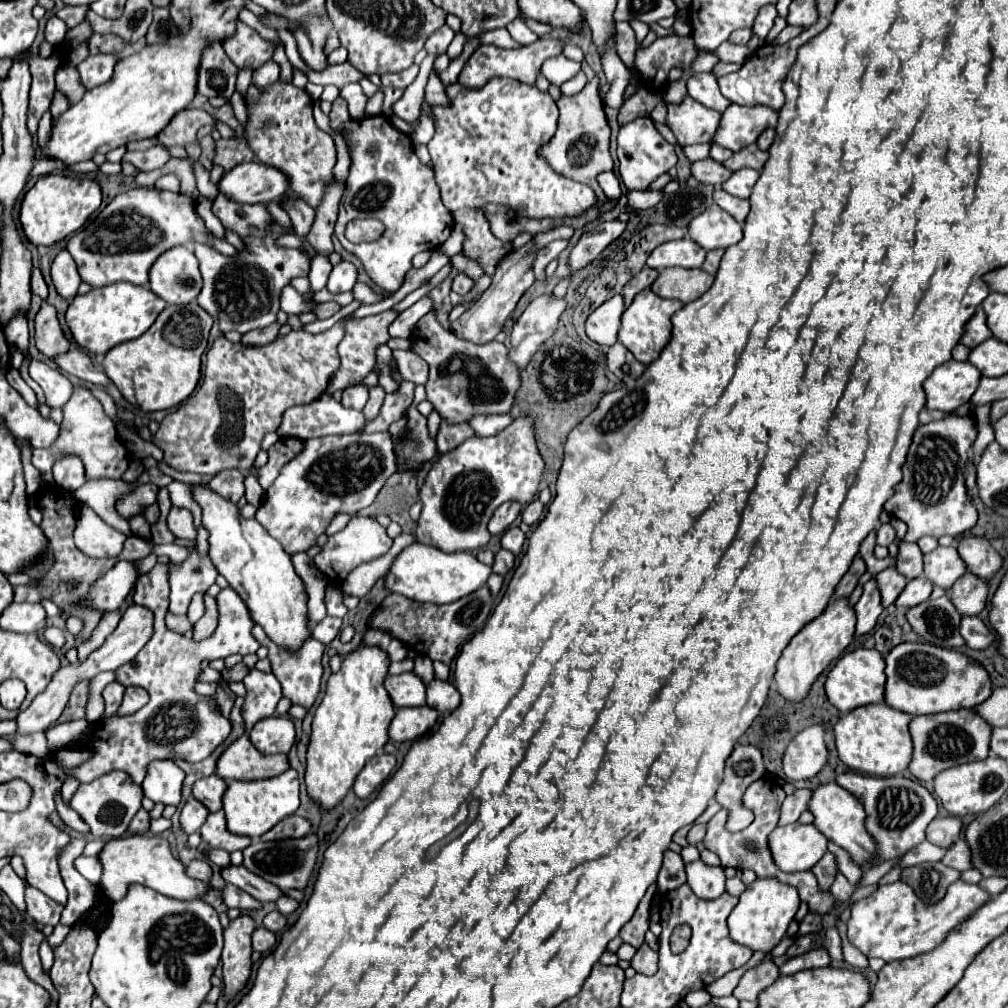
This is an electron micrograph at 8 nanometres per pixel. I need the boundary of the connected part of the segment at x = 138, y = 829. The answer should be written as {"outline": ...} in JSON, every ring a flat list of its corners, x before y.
{"outline":[[139,809,127,831,129,833,147,833,149,831,149,813,145,809]]}

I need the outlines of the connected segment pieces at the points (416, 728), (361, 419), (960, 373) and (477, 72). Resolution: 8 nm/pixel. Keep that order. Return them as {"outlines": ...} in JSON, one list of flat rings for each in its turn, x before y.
{"outlines":[[[427,705,399,707,389,725,389,737,397,743,415,741,435,727,437,717,439,717,439,713,435,709,429,709]],[[321,395,319,399,315,399,309,405,297,405,297,407,289,407,283,415,283,421,277,429,279,437,295,437,295,439,313,439,313,437,325,437,325,435,345,435,345,433,359,433,363,431,363,427,367,425,365,415,361,411,355,409,345,409,341,403,337,403,331,395]],[[947,361,939,365,929,379,923,383,927,393,927,409,939,411,955,411,965,405,979,385,981,373,967,361]],[[543,37,543,57,541,57,541,47,537,47,537,45,527,45,527,47,521,47,521,49,499,49,495,45,481,45,471,55,467,65,463,67,463,71,459,75,459,83,467,85,467,87,473,87,473,89,485,85,485,81,489,81,491,77,513,77,513,79,519,79,523,83,535,83,539,67,543,65,543,61,547,57,559,55,561,49,563,49,563,43,555,41,555,39,549,39,549,37]]]}

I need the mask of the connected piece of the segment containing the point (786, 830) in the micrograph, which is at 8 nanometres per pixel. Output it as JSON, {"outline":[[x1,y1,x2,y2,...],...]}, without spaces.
{"outline":[[795,821,793,825,785,825,785,827,775,827,773,833,769,835,769,849,773,853,773,859,777,861,777,865,785,871,809,871,827,851,827,839,815,829,815,825,803,825,799,821]]}

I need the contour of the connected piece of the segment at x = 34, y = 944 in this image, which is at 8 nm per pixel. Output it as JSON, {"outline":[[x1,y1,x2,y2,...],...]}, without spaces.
{"outline":[[25,923,25,937,21,941,21,961,23,967,27,971,29,977,33,977,33,981,37,981,41,987,45,987,53,999,53,1003,57,1003,57,989,53,985,53,981,49,981,49,973,43,969,41,961,39,961,39,943,43,941,43,933,33,925,33,923]]}

